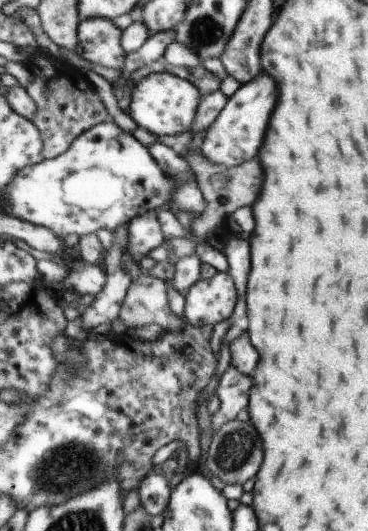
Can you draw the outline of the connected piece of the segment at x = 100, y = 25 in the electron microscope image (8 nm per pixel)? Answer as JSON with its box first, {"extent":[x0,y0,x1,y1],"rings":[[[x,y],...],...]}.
{"extent":[76,19,128,72],"rings":[[[86,19],[80,24],[80,45],[76,52],[83,58],[124,72],[128,51],[122,45],[125,30],[112,19]]]}

